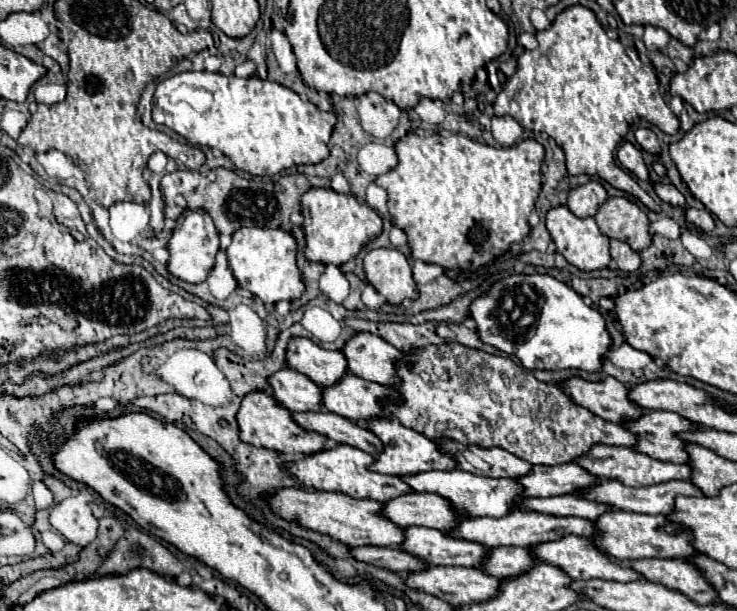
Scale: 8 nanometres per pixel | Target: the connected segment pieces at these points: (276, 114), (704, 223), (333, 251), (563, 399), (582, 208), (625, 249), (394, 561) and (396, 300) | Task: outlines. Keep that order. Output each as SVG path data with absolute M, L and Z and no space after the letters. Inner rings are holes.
M182 72L162 80L154 90L154 108L152 118L156 124L164 124L184 136L194 146L210 146L224 152L236 168L250 172L254 176L274 176L286 168L296 164L318 164L328 158L328 140L336 124L334 112L322 112L312 102L304 102L296 92L290 88L260 80L260 78L238 78L238 76L224 76L220 72ZM194 86L204 88L212 94L212 102L202 106L194 102Z
M686 210L686 220L696 224L702 232L710 232L716 226L714 218L706 210Z
M310 188L302 196L304 232L306 232L306 258L322 264L344 264L352 260L362 246L382 232L382 218L352 194L340 194L332 188Z
M458 342L430 344L404 352L402 358L408 354L414 354L414 370L406 362L398 364L400 382L390 384L402 396L402 404L386 400L386 412L426 438L446 436L468 446L498 446L530 464L544 466L566 464L594 444L632 446L636 442L632 432L574 404L558 386L538 382L512 358L472 350Z
M590 180L584 186L578 186L574 190L570 190L568 194L568 208L576 214L576 216L596 216L598 208L606 202L608 194L604 190L604 186L598 180Z
M610 240L610 254L618 262L618 268L622 272L636 272L642 264L640 254L622 240Z
M366 546L366 548L350 548L352 558L366 562L366 564L374 564L392 572L412 572L412 570L420 570L424 564L406 554L404 550L398 548L378 548L378 546Z
M396 248L370 250L364 256L364 272L366 280L386 296L390 304L402 304L404 300L418 298L410 264Z

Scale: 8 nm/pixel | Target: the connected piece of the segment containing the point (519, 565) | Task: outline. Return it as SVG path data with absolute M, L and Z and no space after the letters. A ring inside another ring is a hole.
M492 548L490 560L480 564L482 572L490 572L490 576L516 576L536 564L530 548Z

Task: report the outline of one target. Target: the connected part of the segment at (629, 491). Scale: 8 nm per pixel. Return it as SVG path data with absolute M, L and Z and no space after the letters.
M604 480L602 484L598 484L598 488L586 488L586 492L574 492L574 496L598 500L598 504L610 504L610 508L638 514L668 514L678 494L702 496L702 492L688 480L676 480L648 488L646 486L632 488L620 484L618 480Z

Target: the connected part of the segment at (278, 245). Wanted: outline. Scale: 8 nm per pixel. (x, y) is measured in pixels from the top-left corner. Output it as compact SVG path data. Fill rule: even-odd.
M238 228L228 248L228 264L240 288L250 290L264 304L296 300L304 292L304 278L296 264L296 238L282 228Z

